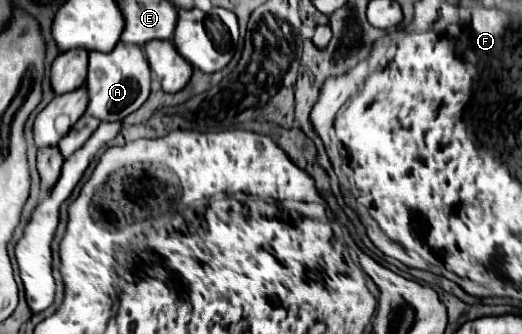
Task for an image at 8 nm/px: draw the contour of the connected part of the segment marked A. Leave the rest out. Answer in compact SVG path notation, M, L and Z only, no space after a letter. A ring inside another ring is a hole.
M118 42L116 48L108 54L90 52L86 90L88 90L88 106L84 114L94 116L102 122L124 120L128 114L138 110L140 104L144 104L150 94L150 66L142 48Z

